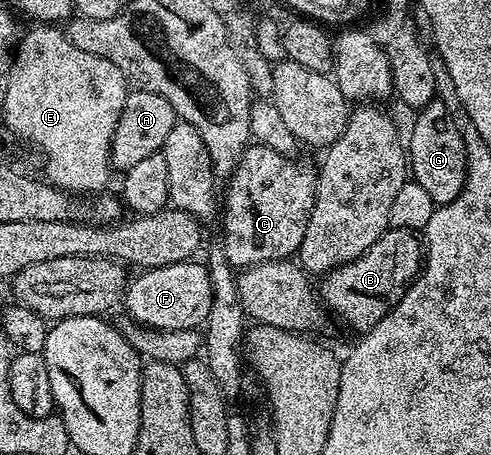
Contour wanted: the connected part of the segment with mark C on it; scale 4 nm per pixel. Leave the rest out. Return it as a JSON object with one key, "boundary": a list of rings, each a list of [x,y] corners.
{"boundary":[[[253,142],[229,177],[221,232],[225,235],[225,253],[234,269],[250,268],[268,260],[283,260],[300,249],[315,202],[317,178],[295,160]]]}

